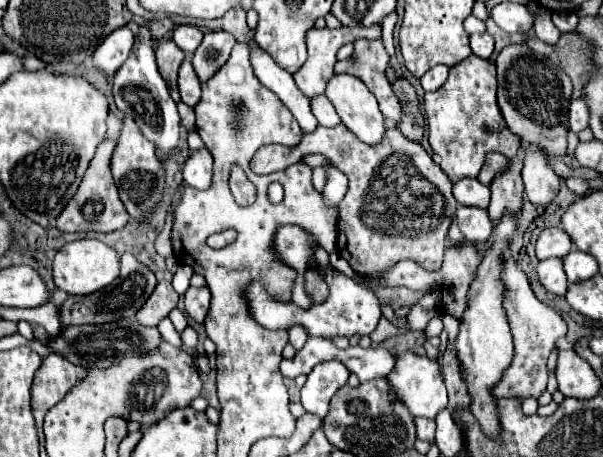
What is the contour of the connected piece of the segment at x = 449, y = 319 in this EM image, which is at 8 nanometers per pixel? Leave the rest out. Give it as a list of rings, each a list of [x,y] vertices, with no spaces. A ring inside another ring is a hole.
[[[442,312],[442,316],[440,316],[440,318],[442,318],[442,322],[444,322],[444,330],[448,332],[448,338],[452,338],[452,340],[454,340],[454,336],[458,334],[458,320],[456,320],[452,314],[448,316],[446,312]]]

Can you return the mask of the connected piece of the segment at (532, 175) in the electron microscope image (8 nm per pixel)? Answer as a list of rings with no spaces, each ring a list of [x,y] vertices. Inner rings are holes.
[[[530,144],[526,150],[522,178],[526,198],[532,204],[550,204],[560,190],[560,178],[546,164],[546,152],[542,152],[542,148],[538,148],[536,144]]]

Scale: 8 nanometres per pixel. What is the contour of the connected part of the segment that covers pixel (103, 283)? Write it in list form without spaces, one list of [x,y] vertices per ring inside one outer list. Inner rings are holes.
[[[76,240],[64,244],[52,264],[54,284],[58,290],[72,294],[72,296],[86,296],[106,288],[118,276],[118,254],[110,246],[100,240]]]

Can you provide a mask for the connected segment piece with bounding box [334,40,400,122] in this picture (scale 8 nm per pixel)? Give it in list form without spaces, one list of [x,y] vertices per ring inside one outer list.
[[[358,40],[354,42],[352,58],[336,62],[334,74],[350,74],[360,78],[368,90],[376,96],[380,112],[388,122],[396,122],[400,116],[400,104],[386,78],[390,56],[382,46],[382,40]]]

